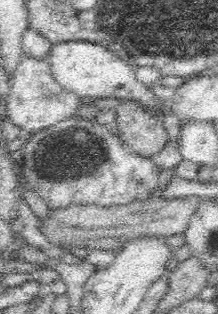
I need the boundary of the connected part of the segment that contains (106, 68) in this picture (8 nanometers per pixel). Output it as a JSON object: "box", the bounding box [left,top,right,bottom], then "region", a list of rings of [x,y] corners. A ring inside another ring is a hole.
{"box":[44,39,162,108],"region":[[[66,39],[54,43],[44,59],[49,62],[55,81],[63,88],[71,90],[83,98],[116,97],[121,101],[139,101],[145,108],[161,108],[162,104],[155,102],[145,84],[141,83],[134,73],[134,67],[124,59],[118,58],[109,48],[92,40]]]}

